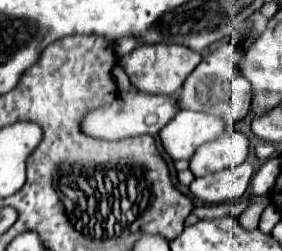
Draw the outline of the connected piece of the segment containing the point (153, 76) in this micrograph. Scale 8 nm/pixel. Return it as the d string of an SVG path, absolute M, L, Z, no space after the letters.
M140 44L130 54L120 58L120 62L124 62L122 68L126 70L130 82L138 88L138 92L144 94L174 94L182 88L184 80L200 64L200 60L202 56L198 52L178 44Z

